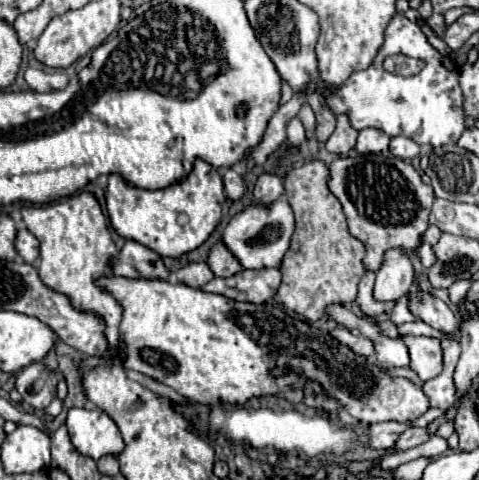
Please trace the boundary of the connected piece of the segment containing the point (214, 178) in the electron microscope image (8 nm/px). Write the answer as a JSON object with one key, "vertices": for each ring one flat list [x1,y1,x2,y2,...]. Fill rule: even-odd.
{"vertices":[[194,161,192,173,184,181,170,185,166,189,146,191,130,187,118,175,110,175,106,187,106,209,116,233,124,239,132,239,136,243,150,247,162,257,174,257,174,259,194,251,210,237,210,233,222,219,224,201,226,193,222,175,218,173,218,169,214,169,204,161],[180,213,188,215,186,225,178,225,176,219]]}

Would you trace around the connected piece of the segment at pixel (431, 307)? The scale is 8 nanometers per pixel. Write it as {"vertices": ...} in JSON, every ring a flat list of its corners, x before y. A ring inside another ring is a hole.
{"vertices":[[422,293,422,297,410,299,408,307,416,317,420,317,424,323,428,323,436,331,444,333,446,337,458,335,458,317,450,311,450,307,444,301,432,297,428,293]]}

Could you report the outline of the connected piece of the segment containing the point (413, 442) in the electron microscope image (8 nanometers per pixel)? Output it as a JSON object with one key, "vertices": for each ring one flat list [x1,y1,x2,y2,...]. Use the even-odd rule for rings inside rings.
{"vertices":[[410,427,410,429,406,429,406,431,400,435,400,439,396,441,394,447,396,447,396,449,410,449,410,447,416,447,416,445,432,439,432,437,434,437,434,435,428,431,428,427]]}

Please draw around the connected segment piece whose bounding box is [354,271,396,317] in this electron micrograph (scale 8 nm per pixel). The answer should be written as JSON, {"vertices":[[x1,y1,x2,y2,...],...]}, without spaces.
{"vertices":[[366,271,364,277,360,279,358,286,358,295,354,303,359,307,361,311,364,311,366,315,374,317,378,313,389,313,395,307,396,302,389,301,388,303,380,303,373,298,374,280,376,279,376,273,374,271]]}

